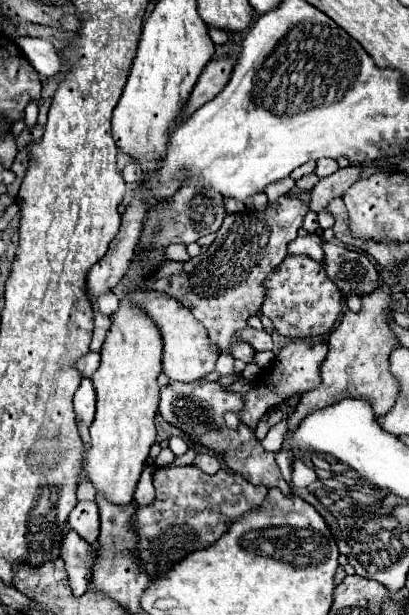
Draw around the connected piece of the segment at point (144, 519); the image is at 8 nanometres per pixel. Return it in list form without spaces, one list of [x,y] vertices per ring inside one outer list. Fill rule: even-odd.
[[[158,467],[152,473],[156,487],[156,499],[148,507],[140,507],[134,525],[140,537],[138,555],[144,561],[146,573],[154,577],[178,563],[186,553],[204,549],[220,539],[230,523],[242,517],[246,511],[260,507],[268,489],[248,483],[242,475],[226,473],[220,469],[216,475],[206,475],[198,467]]]

